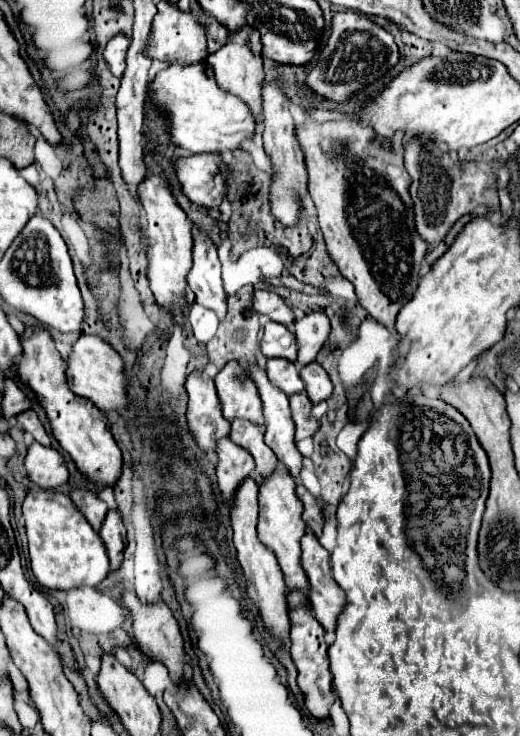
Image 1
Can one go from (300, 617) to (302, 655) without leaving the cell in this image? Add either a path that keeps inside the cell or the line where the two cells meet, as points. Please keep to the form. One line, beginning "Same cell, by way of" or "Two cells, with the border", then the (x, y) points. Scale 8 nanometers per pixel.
Same cell, by way of (308, 625), (301, 641)

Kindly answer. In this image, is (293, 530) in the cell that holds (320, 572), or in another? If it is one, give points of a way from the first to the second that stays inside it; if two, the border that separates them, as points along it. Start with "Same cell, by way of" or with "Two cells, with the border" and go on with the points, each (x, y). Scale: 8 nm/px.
Two cells, with the border (306, 532), (304, 534), (304, 537), (301, 539), (300, 548), (302, 551), (301, 565), (302, 568), (305, 570), (310, 585), (309, 592), (307, 593)

